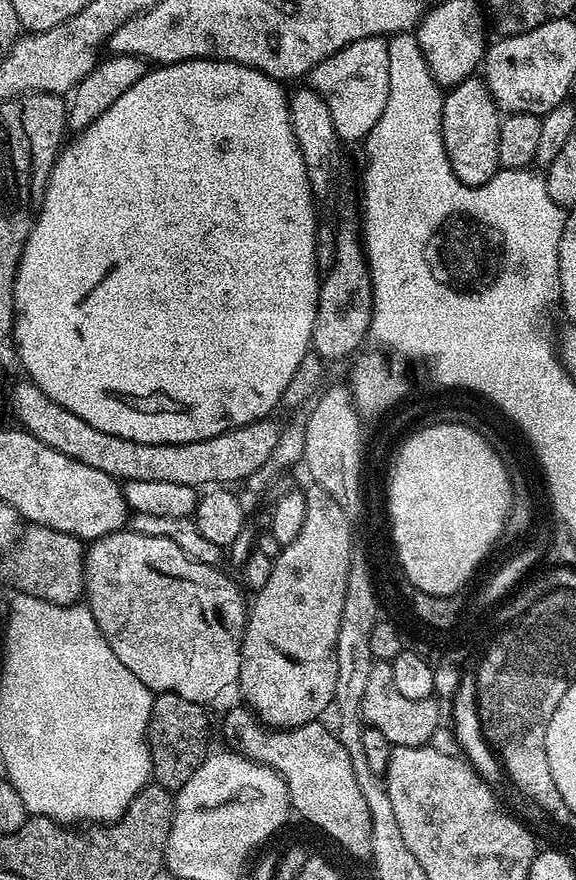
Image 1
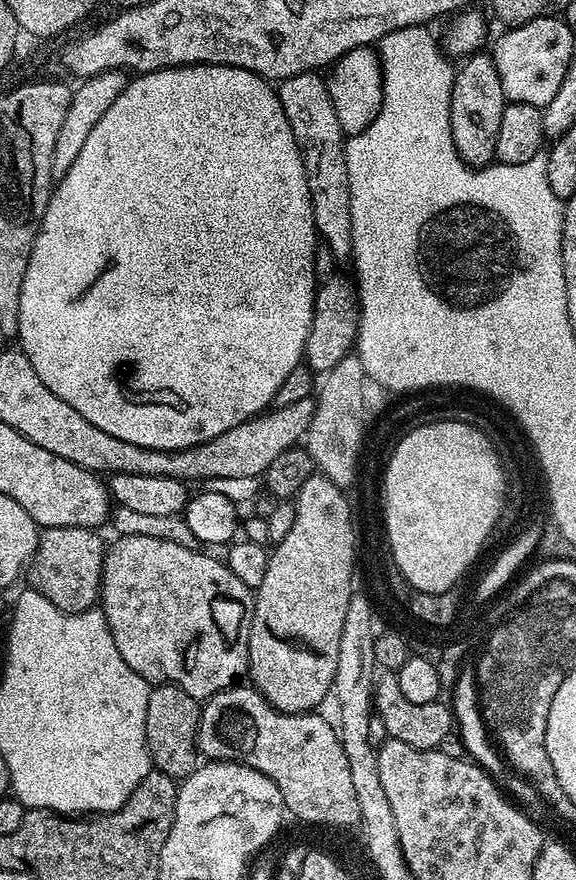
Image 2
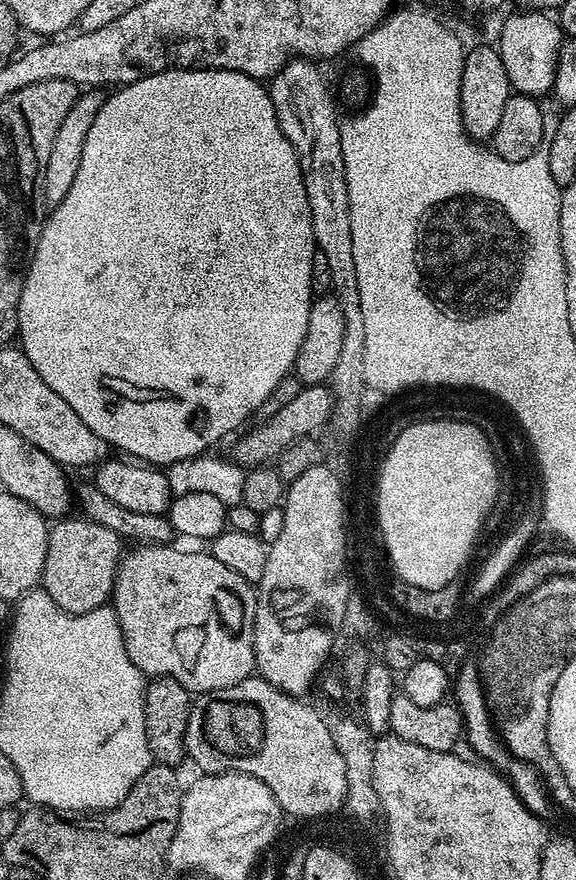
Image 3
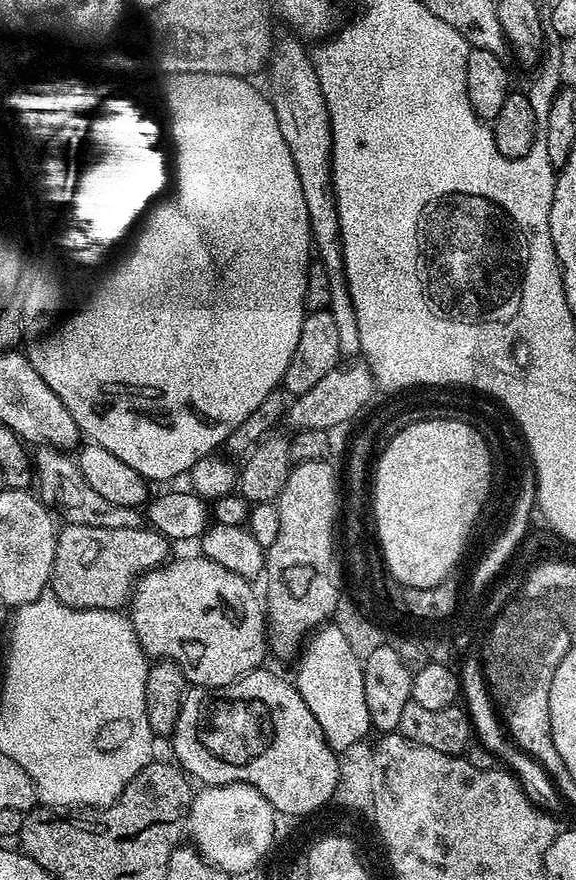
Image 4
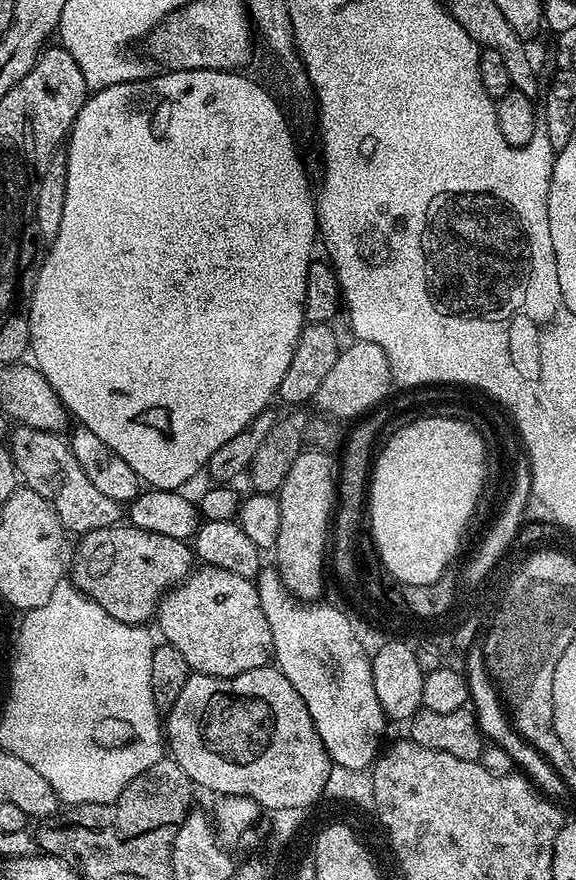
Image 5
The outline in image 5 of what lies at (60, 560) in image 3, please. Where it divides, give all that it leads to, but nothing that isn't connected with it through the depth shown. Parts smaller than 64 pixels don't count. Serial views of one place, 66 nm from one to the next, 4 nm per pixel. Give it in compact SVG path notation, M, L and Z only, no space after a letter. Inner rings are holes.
M117 526L90 530L79 537L76 553L70 556L70 582L84 596L89 596L110 618L118 618L118 622L144 626L155 617L156 606L161 596L169 588L175 588L180 581L188 577L194 568L194 552L185 541L178 538L166 538L166 534L154 534L150 530Z

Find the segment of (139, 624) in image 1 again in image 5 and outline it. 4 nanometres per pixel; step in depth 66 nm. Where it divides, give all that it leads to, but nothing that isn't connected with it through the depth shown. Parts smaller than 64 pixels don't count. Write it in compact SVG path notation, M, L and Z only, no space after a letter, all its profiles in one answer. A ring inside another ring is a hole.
M200 566L189 572L188 577L161 596L156 606L154 624L160 627L164 635L161 636L163 643L174 646L174 650L182 650L182 658L186 658L193 673L230 678L246 670L267 668L274 660L270 622L266 622L266 614L262 614L256 585L238 574L230 574L230 570Z

